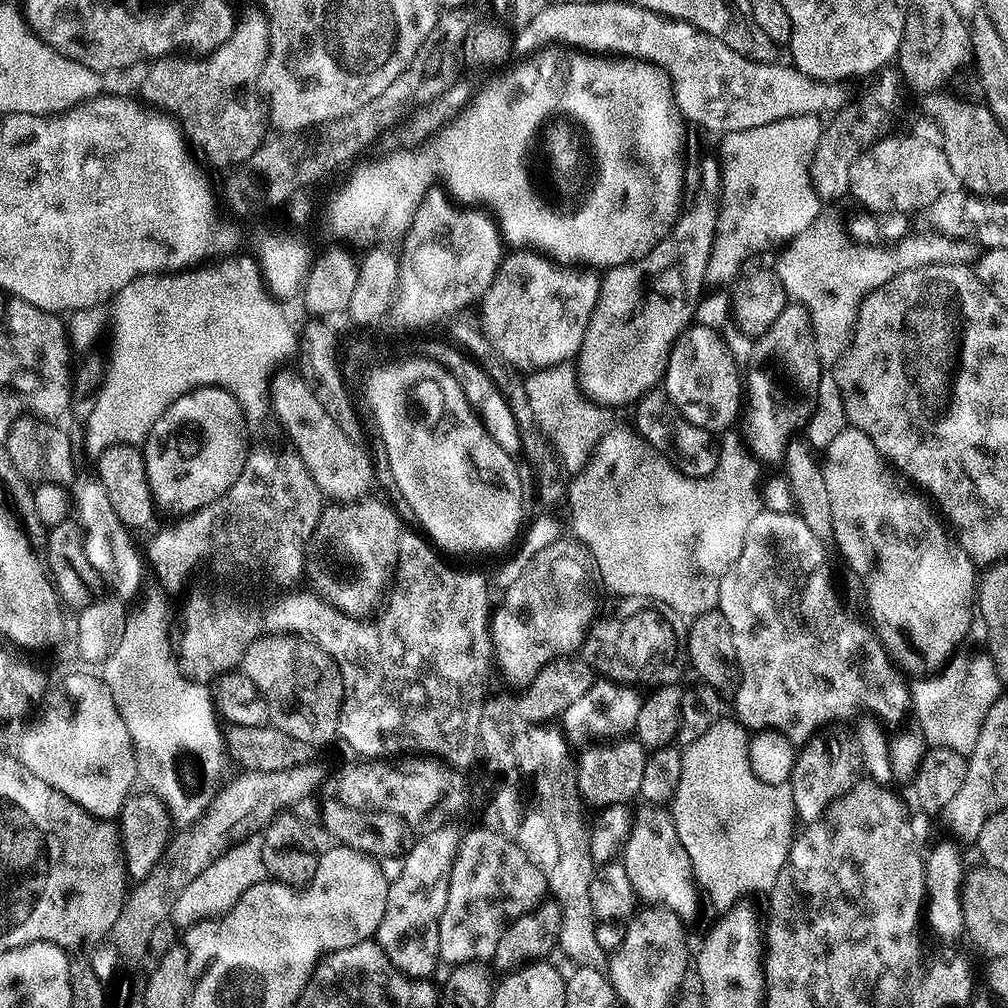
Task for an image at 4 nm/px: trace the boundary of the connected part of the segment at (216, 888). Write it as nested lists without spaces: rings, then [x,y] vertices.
[[[260,838],[241,840],[225,850],[217,860],[210,862],[210,866],[206,866],[206,870],[202,870],[202,874],[198,874],[198,878],[194,878],[194,882],[190,882],[190,886],[186,886],[186,890],[182,890],[182,894],[178,894],[172,907],[172,923],[191,926],[229,912],[252,886],[265,879],[264,852],[264,842]]]

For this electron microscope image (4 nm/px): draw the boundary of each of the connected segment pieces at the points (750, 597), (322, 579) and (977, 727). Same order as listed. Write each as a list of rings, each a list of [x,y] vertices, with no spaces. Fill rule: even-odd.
[[[761,510],[754,514],[753,521],[750,522],[750,530],[746,530],[746,542],[742,546],[742,554],[726,570],[726,574],[720,583],[720,602],[718,610],[731,624],[734,634],[734,650],[738,661],[738,683],[736,688],[736,712],[735,719],[740,721],[743,728],[751,730],[753,733],[774,731],[781,732],[793,742],[807,742],[817,735],[821,730],[827,729],[831,720],[840,720],[843,716],[848,716],[860,704],[860,691],[864,688],[865,677],[862,675],[862,668],[856,665],[856,655],[860,652],[860,644],[868,640],[867,623],[859,624],[850,613],[844,612],[840,605],[840,596],[836,593],[836,584],[832,581],[832,572],[828,569],[828,552],[824,549],[825,541],[806,522],[802,517],[794,512],[774,513]]]
[[[372,499],[325,507],[306,548],[306,580],[312,583],[311,591],[339,612],[357,618],[371,617],[381,607],[394,580],[400,549],[402,525],[395,510]]]
[[[955,653],[940,672],[925,677],[924,681],[913,679],[916,681],[910,682],[908,689],[911,705],[923,710],[918,728],[925,743],[969,756],[977,745],[989,710],[1002,694],[1002,685],[989,653],[962,653]]]

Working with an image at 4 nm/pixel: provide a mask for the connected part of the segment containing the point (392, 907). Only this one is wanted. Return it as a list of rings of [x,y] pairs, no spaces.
[[[447,824],[421,835],[403,859],[401,878],[393,877],[389,881],[386,910],[379,923],[376,941],[396,968],[413,979],[431,977],[440,962],[441,938],[438,930],[441,929],[442,912],[446,908],[449,876],[462,839],[460,832],[452,827]]]

